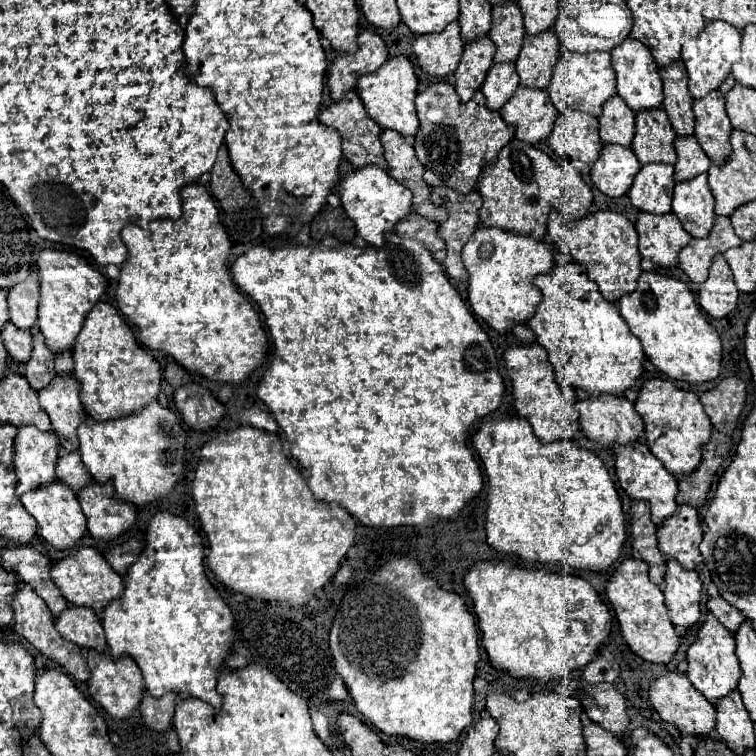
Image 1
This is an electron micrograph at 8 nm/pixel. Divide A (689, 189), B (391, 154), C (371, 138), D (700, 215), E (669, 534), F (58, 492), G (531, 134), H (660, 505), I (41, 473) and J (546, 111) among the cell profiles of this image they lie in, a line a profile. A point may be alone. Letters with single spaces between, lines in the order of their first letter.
A D
B
C
E
F
G J
H
I

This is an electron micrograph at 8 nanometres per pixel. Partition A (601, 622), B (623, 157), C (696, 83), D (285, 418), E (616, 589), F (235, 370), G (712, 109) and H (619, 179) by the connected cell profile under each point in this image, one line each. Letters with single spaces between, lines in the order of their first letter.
A
B H
C
D
E
F
G

